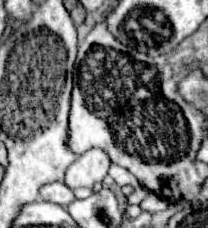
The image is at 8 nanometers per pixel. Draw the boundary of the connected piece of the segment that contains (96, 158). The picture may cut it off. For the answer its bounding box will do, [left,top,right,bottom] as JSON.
[65,148,111,188]

